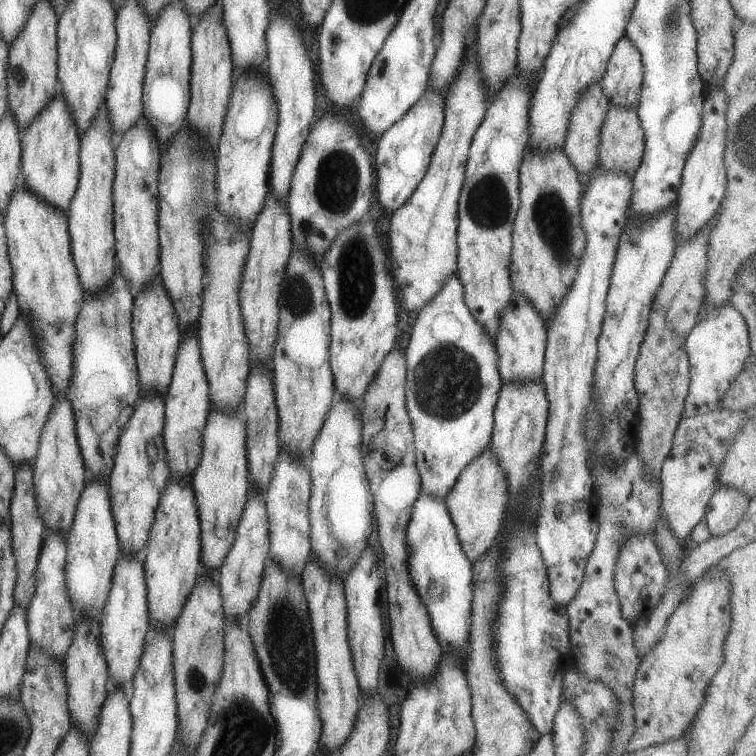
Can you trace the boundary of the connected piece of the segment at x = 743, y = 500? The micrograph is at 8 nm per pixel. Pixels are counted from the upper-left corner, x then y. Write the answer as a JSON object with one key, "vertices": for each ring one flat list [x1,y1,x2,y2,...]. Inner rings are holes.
{"vertices":[[721,485,709,497,704,508,704,521,711,537,725,535,735,528,749,500,745,493,731,485]]}

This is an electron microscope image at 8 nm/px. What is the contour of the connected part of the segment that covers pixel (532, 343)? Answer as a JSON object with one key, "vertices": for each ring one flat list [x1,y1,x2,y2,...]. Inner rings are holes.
{"vertices":[[512,292,510,301,500,314,500,321,496,332,495,344,497,351,496,367,502,385,507,383,529,383,541,380,546,345,546,324,539,313,524,296]]}

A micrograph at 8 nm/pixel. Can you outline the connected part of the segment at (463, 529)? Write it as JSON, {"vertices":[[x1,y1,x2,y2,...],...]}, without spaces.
{"vertices":[[487,446,461,471,455,484,444,498,461,550,471,564,477,562,478,558,485,554,500,532,508,497,506,482,503,469]]}

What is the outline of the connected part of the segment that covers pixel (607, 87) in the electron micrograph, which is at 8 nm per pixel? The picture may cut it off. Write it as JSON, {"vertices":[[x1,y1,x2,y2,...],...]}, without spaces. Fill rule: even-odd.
{"vertices":[[623,35,614,44,609,55,606,71,600,80,601,90,611,105,635,110,641,81,642,64,639,51]]}

